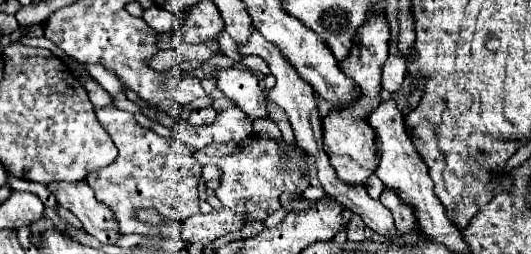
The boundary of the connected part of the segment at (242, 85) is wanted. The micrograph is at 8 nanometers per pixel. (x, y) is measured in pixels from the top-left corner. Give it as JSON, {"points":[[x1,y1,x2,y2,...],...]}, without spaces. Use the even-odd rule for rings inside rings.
{"points":[[231,67,219,71,215,77,217,77,217,87,225,93,225,97,235,101,237,107,241,107,251,119,267,117,265,95,263,89,259,87,255,73,251,73,249,69]]}

